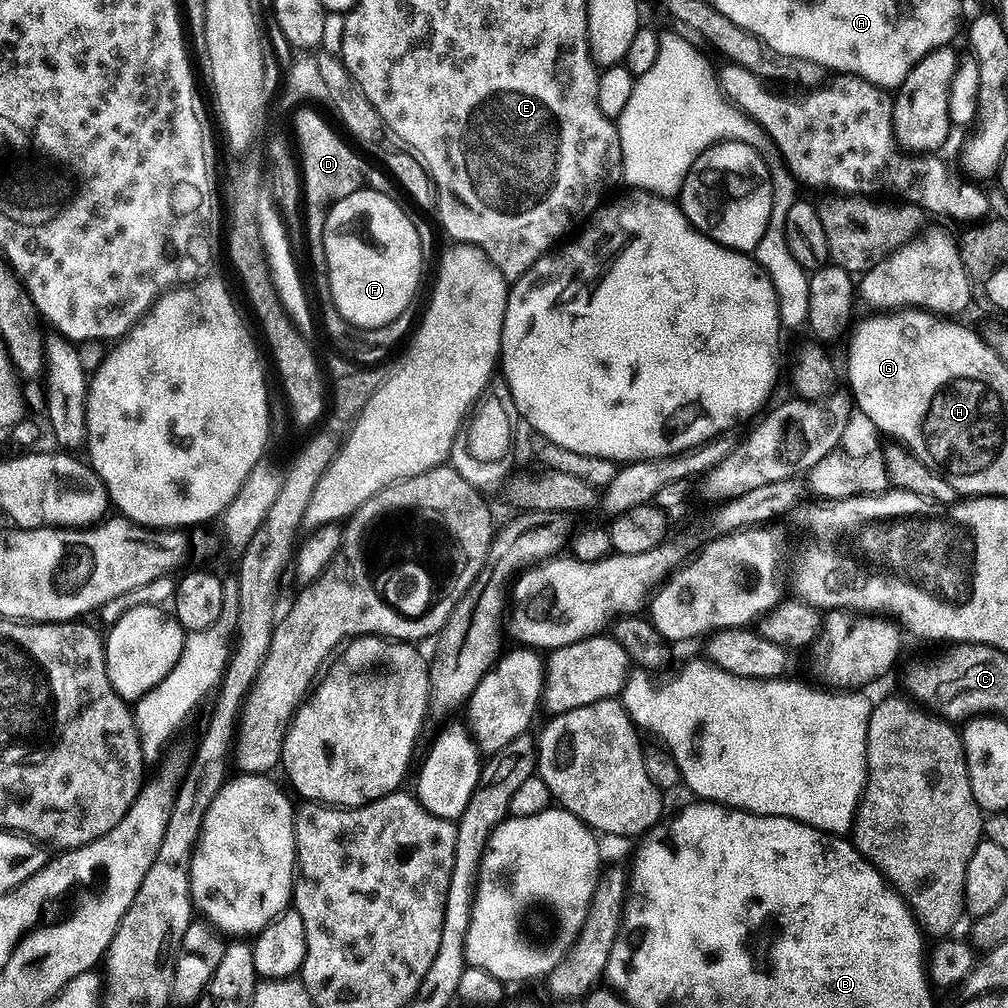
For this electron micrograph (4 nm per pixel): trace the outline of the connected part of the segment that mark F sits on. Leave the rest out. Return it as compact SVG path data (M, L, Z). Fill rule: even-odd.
M347 196L329 210L324 227L324 249L328 259L327 295L334 298L338 314L342 314L359 328L369 328L376 324L386 326L387 323L394 322L396 316L405 315L409 311L408 300L416 296L416 276L424 272L424 256L416 252L416 232L408 228L407 214L400 212L399 206L392 203L396 202L391 196Z

